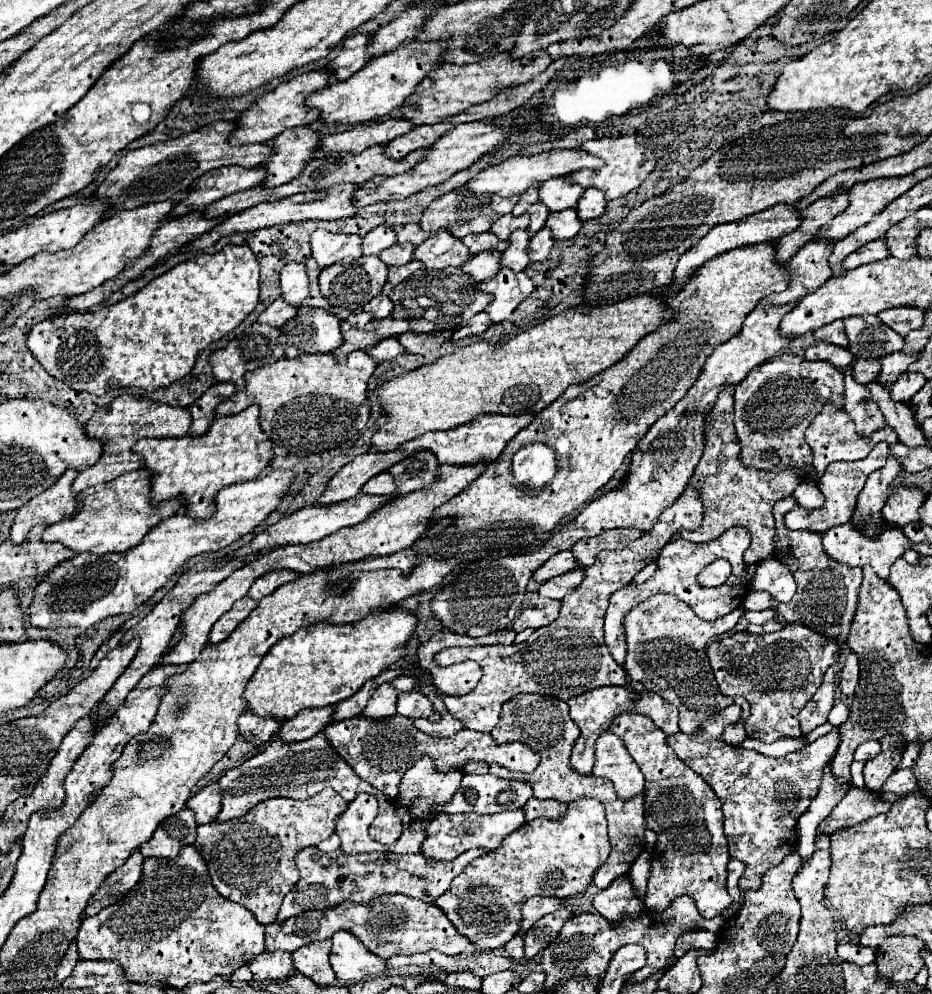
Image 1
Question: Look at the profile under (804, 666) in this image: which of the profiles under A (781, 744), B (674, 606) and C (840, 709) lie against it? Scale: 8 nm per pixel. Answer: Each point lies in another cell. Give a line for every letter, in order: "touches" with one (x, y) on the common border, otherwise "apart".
A: touches (775, 739)
B: touches (719, 687)
C: apart

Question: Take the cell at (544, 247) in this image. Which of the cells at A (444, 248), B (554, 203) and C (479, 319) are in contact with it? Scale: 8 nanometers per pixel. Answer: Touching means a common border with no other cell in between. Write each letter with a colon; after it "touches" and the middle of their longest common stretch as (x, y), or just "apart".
A: apart
B: apart
C: apart

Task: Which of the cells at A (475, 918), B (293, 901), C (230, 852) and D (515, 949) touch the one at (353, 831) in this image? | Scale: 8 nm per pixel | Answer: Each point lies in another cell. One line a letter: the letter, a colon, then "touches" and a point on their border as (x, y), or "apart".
A: apart
B: touches (362, 853)
C: touches (338, 816)
D: apart

